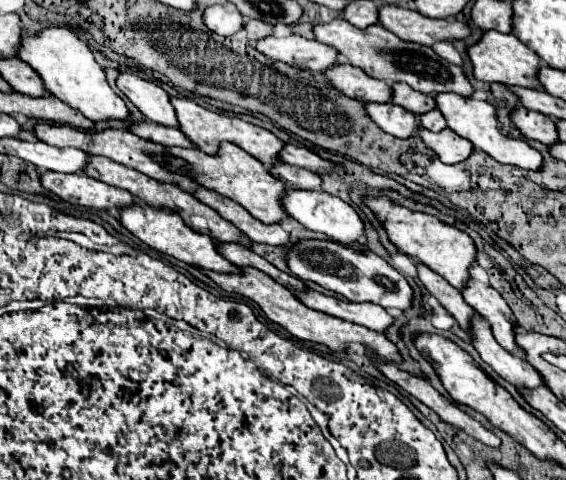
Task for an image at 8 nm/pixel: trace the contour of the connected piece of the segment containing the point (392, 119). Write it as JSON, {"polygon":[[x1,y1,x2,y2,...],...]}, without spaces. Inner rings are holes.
{"polygon":[[386,102,386,104,366,104,368,116,388,134,398,136,398,138,412,138,418,136,420,130,420,122,416,118,416,114,412,114,410,110]]}

